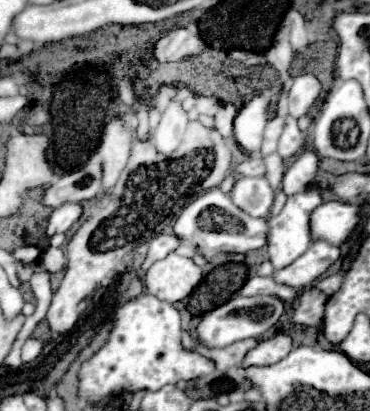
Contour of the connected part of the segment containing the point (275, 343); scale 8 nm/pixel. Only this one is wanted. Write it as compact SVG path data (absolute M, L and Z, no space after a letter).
M275 335L271 339L261 341L253 351L249 351L243 359L243 367L249 365L273 365L281 361L293 349L293 339L289 335Z

